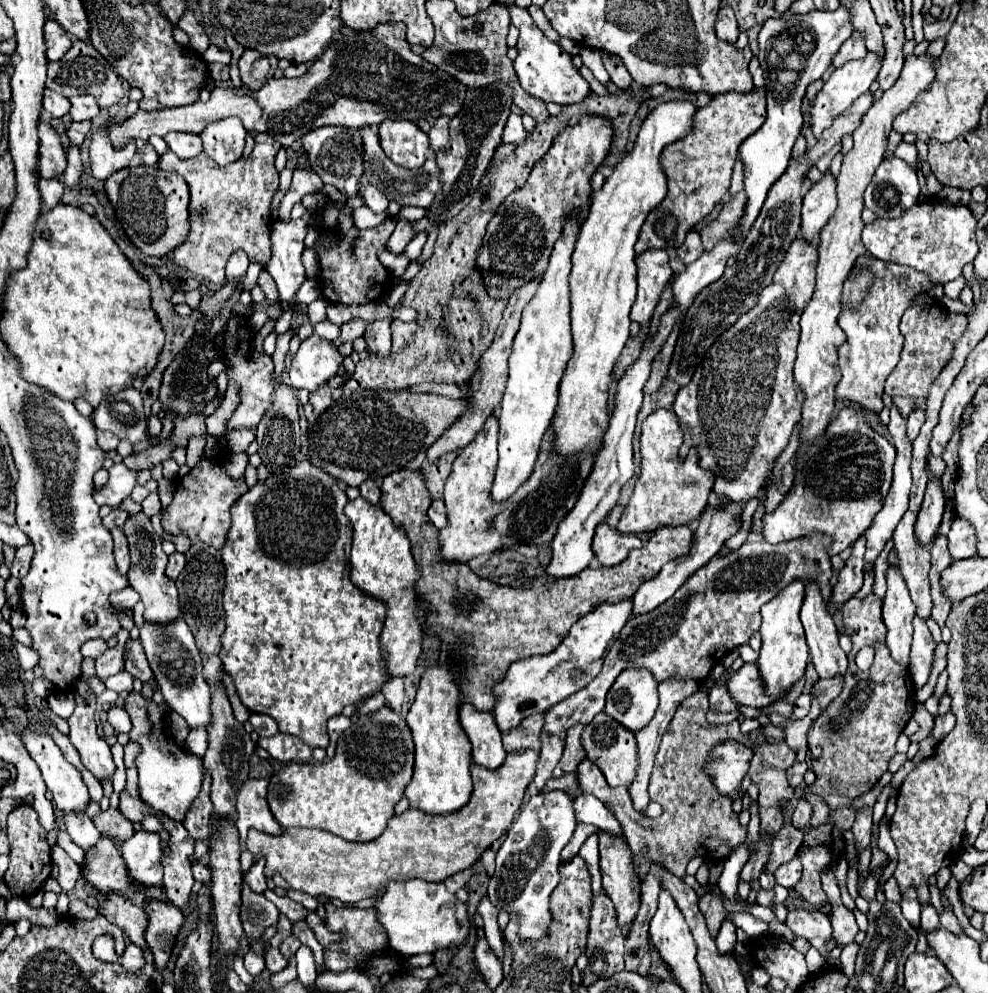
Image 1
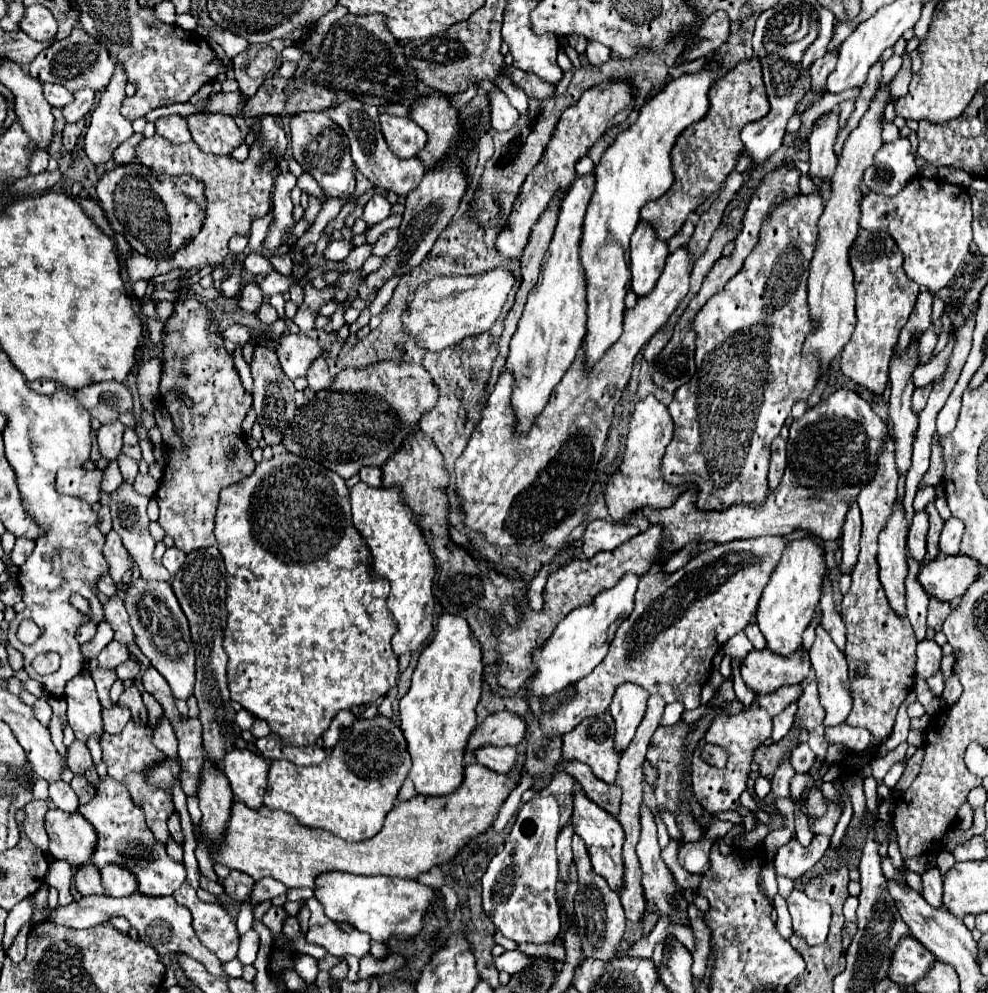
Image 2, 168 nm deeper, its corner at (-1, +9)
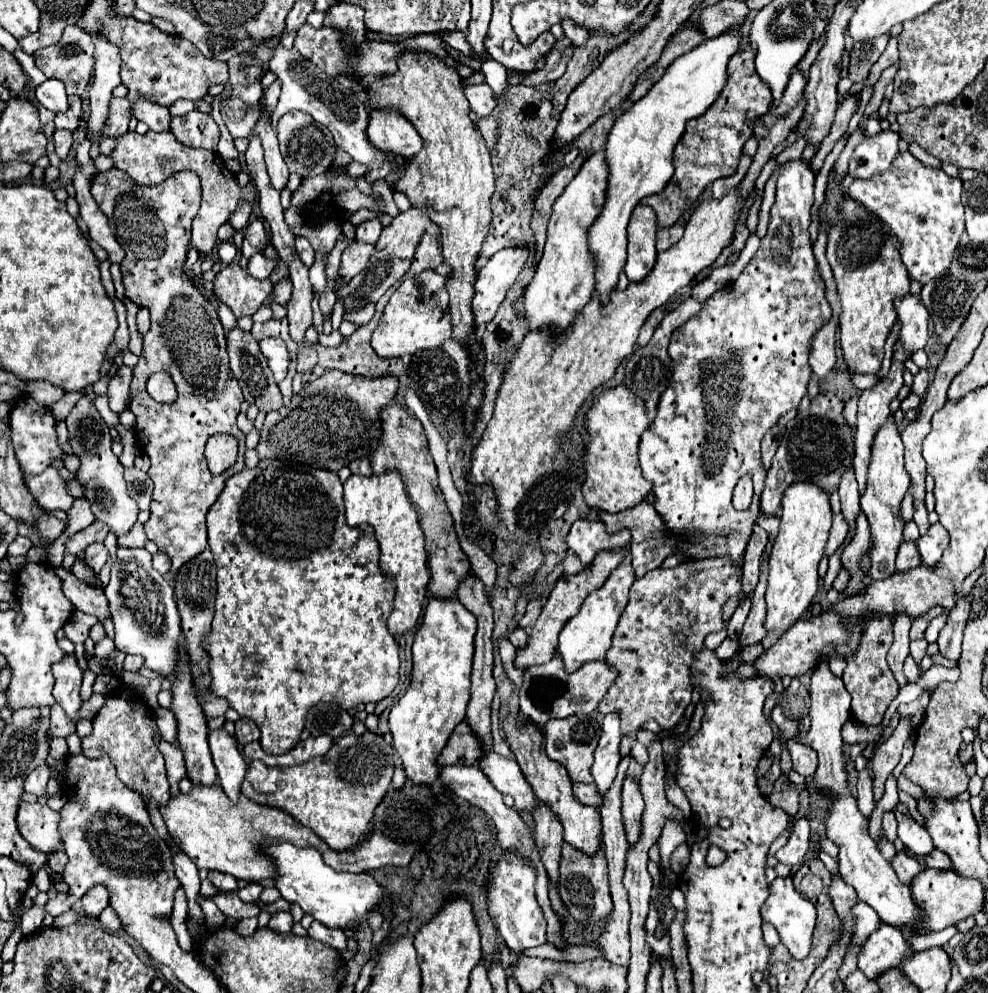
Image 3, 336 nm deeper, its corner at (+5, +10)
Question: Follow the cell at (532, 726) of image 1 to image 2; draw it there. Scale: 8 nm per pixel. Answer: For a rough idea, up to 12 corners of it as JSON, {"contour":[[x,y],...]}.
{"contour":[[488,715],[470,735],[468,751],[482,745],[516,747],[526,735],[522,717]]}

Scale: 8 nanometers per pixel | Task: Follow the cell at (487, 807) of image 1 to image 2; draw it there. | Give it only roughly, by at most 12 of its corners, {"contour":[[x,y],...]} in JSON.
{"contour":[[468,765],[360,843],[232,803],[214,863],[310,887],[324,871],[416,879],[494,823],[518,775]]}

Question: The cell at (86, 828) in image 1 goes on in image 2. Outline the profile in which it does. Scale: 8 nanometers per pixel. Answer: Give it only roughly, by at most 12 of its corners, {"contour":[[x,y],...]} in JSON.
{"contour":[[64,781],[50,783],[48,797],[58,809],[76,813],[78,797]]}

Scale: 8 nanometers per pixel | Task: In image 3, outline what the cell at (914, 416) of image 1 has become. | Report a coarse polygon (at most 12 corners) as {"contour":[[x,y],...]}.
{"contour":[[928,372],[914,376],[912,394],[924,396],[928,388]]}

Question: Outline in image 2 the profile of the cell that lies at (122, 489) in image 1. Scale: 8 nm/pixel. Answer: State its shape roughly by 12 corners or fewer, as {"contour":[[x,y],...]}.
{"contour":[[60,469],[56,489],[88,505],[100,499],[102,471]]}

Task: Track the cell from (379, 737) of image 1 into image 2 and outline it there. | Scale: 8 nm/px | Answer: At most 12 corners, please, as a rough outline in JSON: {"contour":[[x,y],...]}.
{"contour":[[394,721],[344,729],[318,765],[272,761],[264,805],[374,837],[412,767]]}

